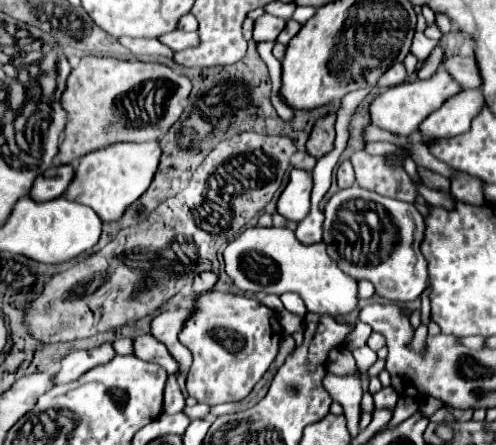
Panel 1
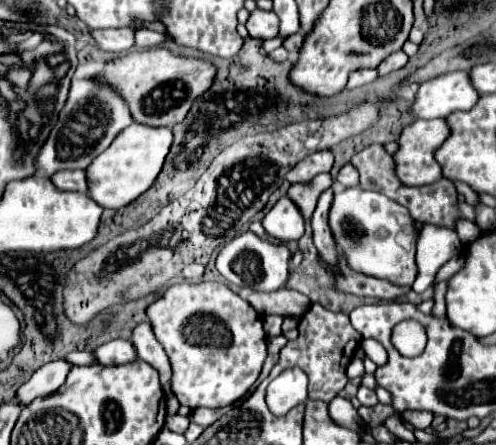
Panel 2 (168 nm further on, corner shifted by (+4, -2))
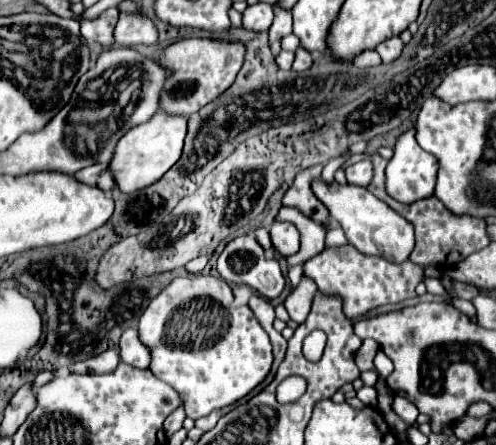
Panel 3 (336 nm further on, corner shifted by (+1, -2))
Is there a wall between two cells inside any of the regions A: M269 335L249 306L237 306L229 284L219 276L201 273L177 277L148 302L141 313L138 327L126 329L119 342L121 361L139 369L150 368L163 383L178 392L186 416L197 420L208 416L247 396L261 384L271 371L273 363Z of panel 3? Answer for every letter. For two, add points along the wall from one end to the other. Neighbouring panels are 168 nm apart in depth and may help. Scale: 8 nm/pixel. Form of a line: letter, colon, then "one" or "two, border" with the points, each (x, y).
A: two, border (138, 327), (139, 338), (150, 350), (150, 367)

